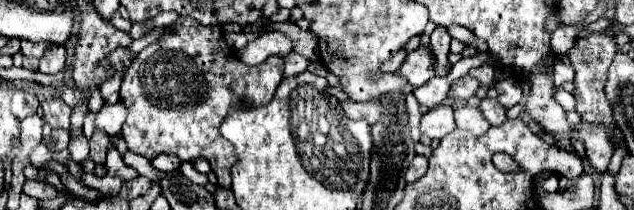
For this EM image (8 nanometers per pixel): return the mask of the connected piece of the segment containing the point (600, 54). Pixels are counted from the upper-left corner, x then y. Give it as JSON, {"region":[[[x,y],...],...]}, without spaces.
{"region":[[[598,32],[590,34],[586,38],[578,38],[566,54],[570,58],[574,70],[576,70],[574,98],[576,98],[576,110],[582,114],[584,122],[594,122],[594,124],[604,124],[608,128],[616,128],[614,120],[612,120],[610,102],[606,100],[606,94],[604,94],[606,70],[614,58],[614,54],[616,54],[616,46],[612,42],[612,36],[610,34],[598,34]]]}

